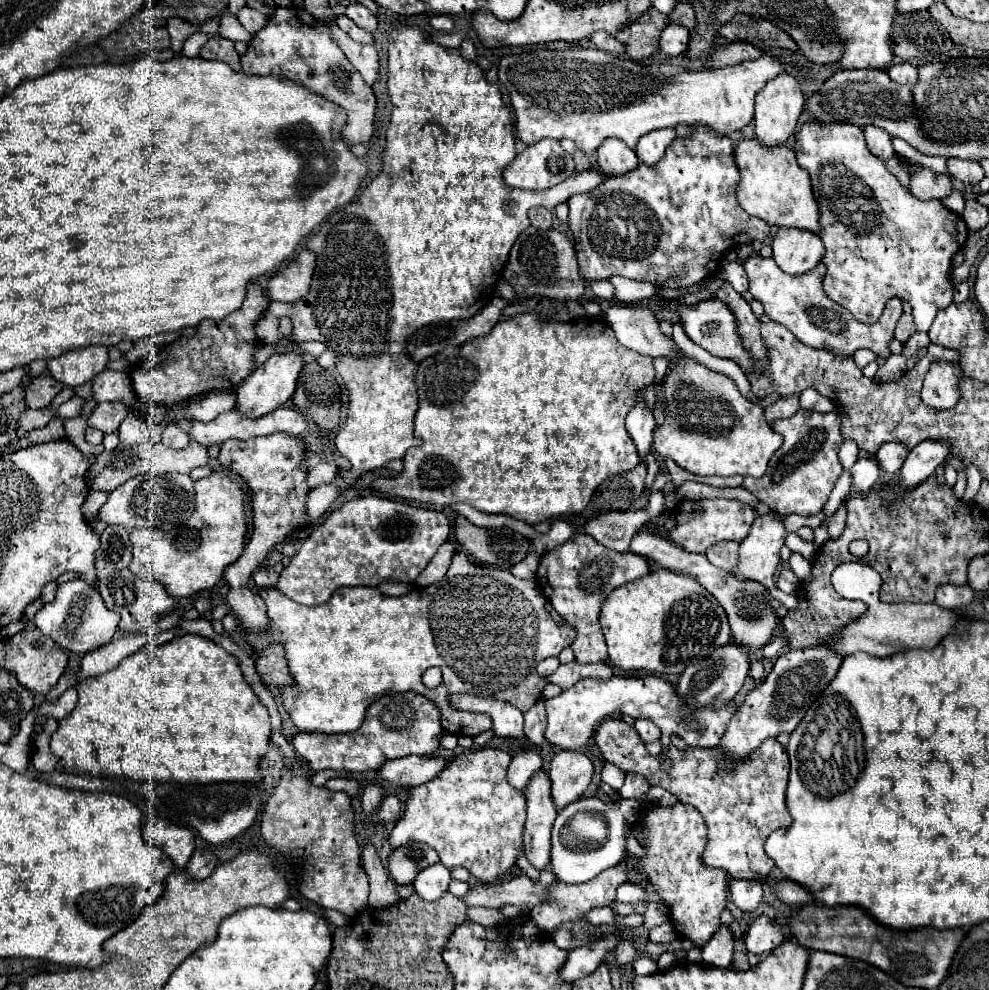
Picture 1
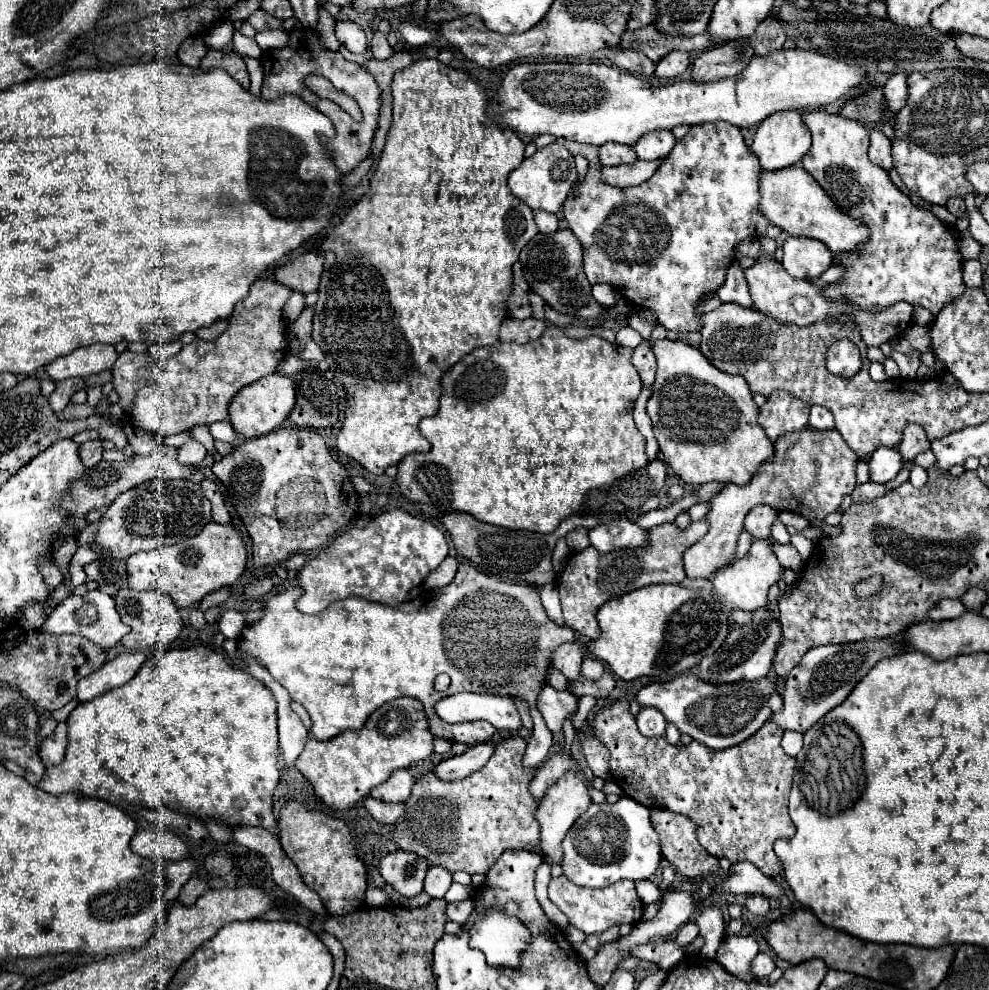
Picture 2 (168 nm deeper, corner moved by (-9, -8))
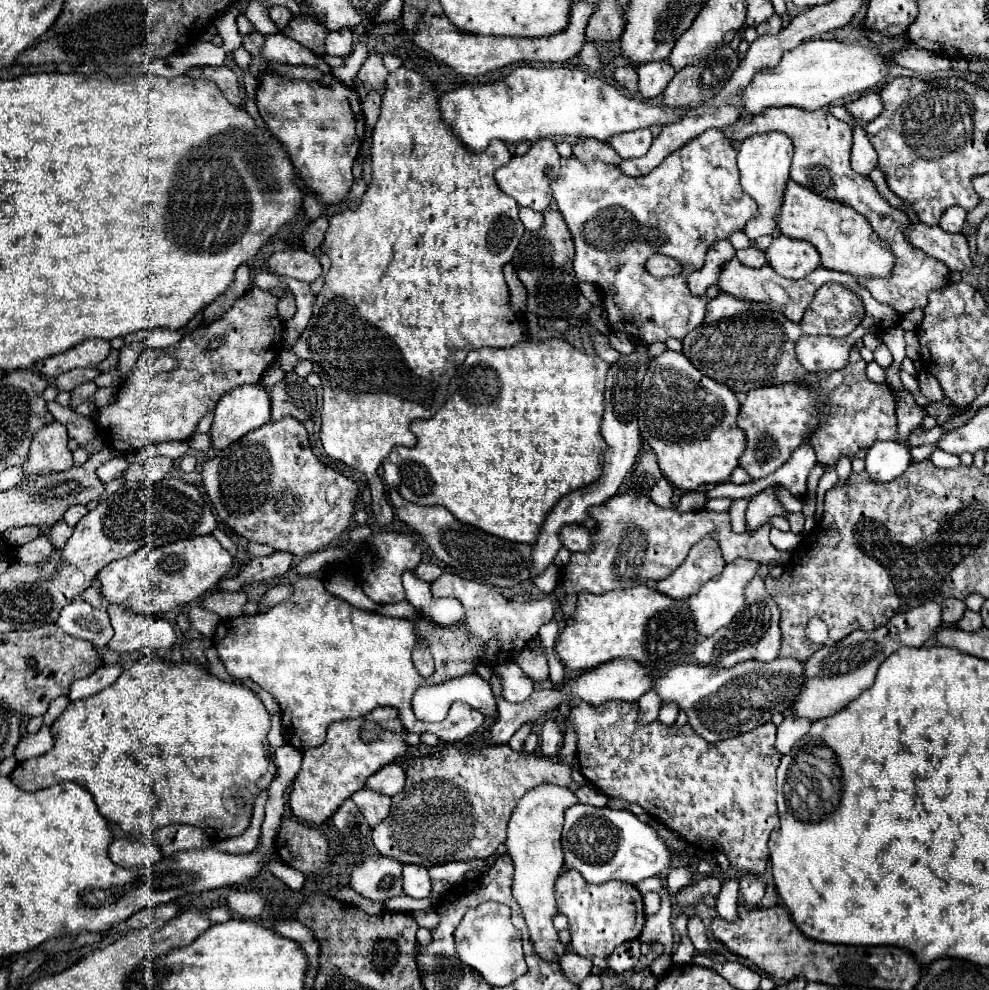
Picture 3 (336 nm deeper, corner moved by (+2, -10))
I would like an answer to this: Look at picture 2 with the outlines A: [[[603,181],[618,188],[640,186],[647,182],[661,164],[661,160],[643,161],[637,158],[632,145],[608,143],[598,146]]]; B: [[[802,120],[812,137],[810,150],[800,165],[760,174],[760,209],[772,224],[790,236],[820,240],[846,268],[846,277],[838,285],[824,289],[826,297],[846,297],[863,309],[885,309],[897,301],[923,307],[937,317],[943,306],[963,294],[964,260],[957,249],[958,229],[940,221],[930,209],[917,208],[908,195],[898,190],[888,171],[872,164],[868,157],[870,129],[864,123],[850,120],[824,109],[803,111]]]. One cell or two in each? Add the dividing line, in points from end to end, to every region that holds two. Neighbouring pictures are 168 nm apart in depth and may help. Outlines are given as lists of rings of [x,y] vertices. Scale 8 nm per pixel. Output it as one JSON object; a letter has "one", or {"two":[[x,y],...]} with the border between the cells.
{"A":{"two":[[638,159],[630,163],[602,167]]},"B":{"two":[[801,164],[845,213],[857,217],[868,228],[869,239],[861,249],[835,256]]}}

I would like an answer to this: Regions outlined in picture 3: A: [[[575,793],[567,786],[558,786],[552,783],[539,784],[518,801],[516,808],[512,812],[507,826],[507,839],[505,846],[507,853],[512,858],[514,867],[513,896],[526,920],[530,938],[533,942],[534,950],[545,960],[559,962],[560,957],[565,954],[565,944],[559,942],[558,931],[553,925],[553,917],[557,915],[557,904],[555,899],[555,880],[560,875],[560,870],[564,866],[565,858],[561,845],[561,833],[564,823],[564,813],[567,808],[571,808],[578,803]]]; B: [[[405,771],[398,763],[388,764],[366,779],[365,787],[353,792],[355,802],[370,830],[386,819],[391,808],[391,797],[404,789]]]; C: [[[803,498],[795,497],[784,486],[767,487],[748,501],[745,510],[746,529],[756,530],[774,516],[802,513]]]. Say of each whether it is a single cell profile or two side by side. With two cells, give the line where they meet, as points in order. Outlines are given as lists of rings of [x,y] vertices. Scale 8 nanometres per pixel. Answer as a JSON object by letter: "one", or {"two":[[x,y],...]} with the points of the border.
{"A":"one","B":{"two":[[365,787],[378,792],[390,797]]},"C":{"two":[[774,488],[773,490],[778,502],[788,512]]}}

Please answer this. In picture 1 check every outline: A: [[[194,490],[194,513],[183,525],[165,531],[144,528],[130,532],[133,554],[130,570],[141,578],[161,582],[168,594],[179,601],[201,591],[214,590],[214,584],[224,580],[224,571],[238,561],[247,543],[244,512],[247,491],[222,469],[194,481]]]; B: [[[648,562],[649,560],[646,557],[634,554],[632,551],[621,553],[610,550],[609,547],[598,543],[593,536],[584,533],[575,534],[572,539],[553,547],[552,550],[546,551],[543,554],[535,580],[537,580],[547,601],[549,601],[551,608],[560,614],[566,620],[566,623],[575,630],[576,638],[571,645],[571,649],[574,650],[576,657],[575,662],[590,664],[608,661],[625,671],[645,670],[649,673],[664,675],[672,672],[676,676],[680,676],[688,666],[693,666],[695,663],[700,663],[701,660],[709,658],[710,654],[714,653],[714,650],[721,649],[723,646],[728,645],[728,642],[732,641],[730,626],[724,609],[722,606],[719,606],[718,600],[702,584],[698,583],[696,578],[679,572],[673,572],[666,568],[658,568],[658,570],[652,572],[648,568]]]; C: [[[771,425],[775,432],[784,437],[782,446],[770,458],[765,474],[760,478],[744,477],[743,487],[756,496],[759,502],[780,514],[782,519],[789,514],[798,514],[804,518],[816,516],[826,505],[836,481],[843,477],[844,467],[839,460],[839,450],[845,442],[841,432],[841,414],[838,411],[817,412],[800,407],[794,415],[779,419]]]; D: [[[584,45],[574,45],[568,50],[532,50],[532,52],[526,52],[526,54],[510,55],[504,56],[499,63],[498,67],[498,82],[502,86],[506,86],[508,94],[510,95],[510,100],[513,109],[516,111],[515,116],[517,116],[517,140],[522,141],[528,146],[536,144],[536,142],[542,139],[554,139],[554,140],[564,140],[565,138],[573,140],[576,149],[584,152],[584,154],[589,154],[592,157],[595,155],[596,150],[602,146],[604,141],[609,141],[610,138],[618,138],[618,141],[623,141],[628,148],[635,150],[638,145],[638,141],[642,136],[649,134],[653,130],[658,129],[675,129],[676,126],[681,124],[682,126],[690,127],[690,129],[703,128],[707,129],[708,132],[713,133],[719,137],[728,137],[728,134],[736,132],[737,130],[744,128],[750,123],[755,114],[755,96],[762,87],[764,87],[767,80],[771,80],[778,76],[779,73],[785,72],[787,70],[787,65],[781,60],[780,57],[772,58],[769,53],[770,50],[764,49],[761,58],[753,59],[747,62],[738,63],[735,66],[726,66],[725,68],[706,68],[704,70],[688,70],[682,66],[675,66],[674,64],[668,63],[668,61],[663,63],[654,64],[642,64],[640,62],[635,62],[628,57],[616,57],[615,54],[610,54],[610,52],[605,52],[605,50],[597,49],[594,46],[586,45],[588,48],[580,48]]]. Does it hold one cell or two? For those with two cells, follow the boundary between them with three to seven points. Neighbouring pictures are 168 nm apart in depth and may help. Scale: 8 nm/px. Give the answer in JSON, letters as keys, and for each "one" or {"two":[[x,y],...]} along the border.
{"A":"one","B":{"two":[[651,571],[616,587],[601,605],[599,624],[608,660]]},"C":"one","D":"one"}

